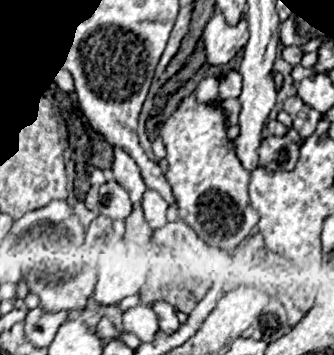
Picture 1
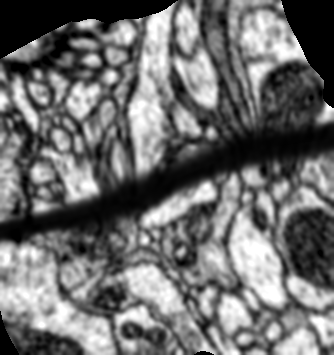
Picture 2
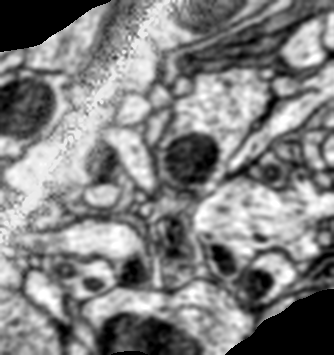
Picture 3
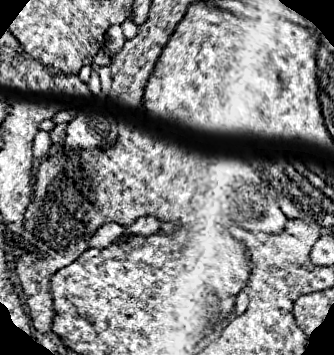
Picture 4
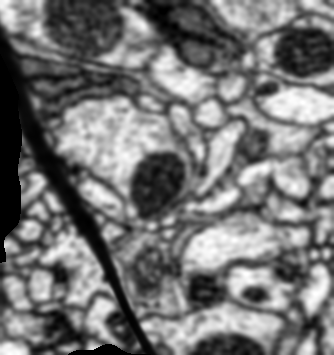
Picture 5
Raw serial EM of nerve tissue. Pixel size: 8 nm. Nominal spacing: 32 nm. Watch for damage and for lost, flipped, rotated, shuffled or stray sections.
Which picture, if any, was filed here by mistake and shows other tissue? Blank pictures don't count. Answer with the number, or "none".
4

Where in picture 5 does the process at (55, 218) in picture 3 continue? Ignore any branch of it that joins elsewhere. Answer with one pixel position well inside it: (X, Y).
(287, 210)

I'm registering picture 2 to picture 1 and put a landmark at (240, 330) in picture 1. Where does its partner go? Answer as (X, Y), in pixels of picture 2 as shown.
(141, 296)

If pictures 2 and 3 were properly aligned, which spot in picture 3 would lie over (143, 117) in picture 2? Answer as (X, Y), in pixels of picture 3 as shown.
(289, 116)

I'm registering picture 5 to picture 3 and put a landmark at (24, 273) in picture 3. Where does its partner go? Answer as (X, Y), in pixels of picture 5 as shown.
(326, 266)

